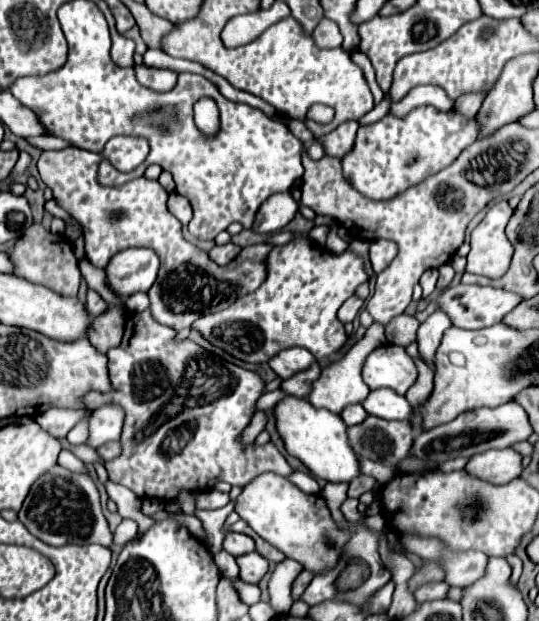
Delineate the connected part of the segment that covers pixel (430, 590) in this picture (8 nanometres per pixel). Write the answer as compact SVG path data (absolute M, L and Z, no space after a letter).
M427 583L425 587L419 587L419 591L415 593L415 599L417 599L417 603L435 601L435 599L447 599L449 589L451 587L447 583Z

